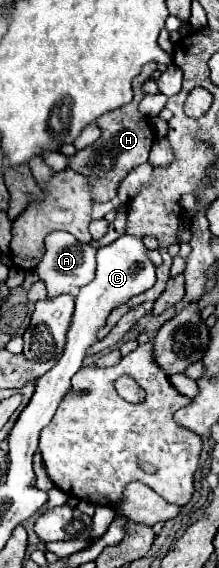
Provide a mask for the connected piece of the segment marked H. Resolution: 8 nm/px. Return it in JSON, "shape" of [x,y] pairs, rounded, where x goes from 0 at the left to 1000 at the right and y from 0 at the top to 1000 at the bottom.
{"shape":[[[712,113],[658,116],[658,123],[639,127],[639,137],[621,137],[621,144],[612,144],[612,176],[594,183],[539,190],[539,194],[511,194],[511,197],[457,204],[447,222],[466,225],[466,239],[420,257],[356,264],[347,275],[311,278],[329,299],[429,313],[420,317],[429,356],[484,356],[484,352],[521,349],[539,338],[539,327],[575,313],[575,306],[594,299],[612,299],[621,292],[676,285],[676,268],[685,268],[685,257],[703,250],[703,232],[694,232],[676,211],[639,201],[630,183],[667,169],[648,158],[648,148],[667,141],[685,141],[685,130],[703,130],[703,123],[712,123]]]}

